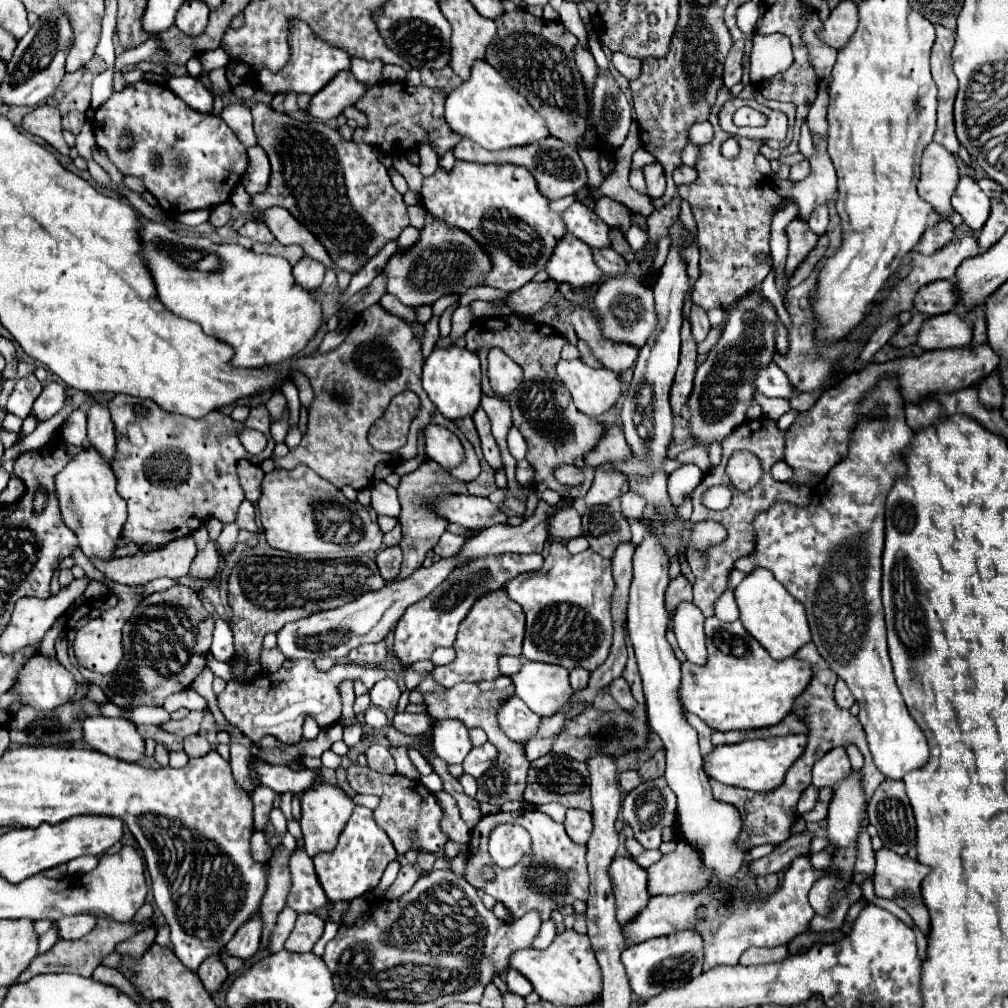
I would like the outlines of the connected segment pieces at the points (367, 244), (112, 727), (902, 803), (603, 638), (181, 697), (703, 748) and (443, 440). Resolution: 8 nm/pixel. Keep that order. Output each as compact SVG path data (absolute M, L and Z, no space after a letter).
M253 105L251 113L257 141L271 161L269 185L263 193L251 195L251 207L285 207L321 241L337 269L355 275L363 267L363 263L375 257L389 241L397 241L401 231L411 225L407 217L407 205L403 203L403 197L397 193L397 189L391 185L385 165L379 163L377 149L367 143L359 145L353 141L345 141L339 131L331 129L325 123L293 121L287 113L277 113L267 105Z
M103 715L87 717L83 721L83 735L95 751L101 751L115 759L123 759L127 763L143 761L143 737L127 719L111 719Z
M885 779L877 787L869 803L869 823L877 827L883 845L897 855L907 855L915 847L917 829L903 781Z
M551 543L551 553L545 559L543 569L515 577L507 583L505 591L527 615L523 641L525 659L561 665L569 671L575 667L595 671L601 663L605 663L613 637L609 609L611 595L615 591L609 559L591 549L571 555L565 543Z
M193 689L179 691L179 693L171 695L171 697L167 697L165 703L163 703L163 707L169 713L173 713L173 711L177 711L181 707L187 707L187 709L205 709L205 705L207 705L207 701L199 693L195 693Z
M687 713L687 721L697 729L697 733L699 733L699 747L700 752L703 757L709 754L709 747L713 747L713 743L711 743L711 727L709 725L705 725L701 719L697 719L695 715L689 715Z
M429 425L425 429L425 453L447 471L457 467L465 457L459 439L449 429L439 425Z

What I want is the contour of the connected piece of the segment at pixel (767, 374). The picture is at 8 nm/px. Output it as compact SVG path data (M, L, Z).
M773 361L769 365L765 365L765 369L759 369L759 373L755 377L755 387L759 393L763 393L767 397L791 399L795 395L795 389L789 385L789 379Z

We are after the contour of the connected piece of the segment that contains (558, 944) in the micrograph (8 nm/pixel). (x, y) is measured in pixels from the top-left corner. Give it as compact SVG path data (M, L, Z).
M573 929L555 937L555 941L545 951L521 949L511 955L509 967L519 969L533 985L535 993L553 1005L565 1007L585 1007L589 1003L597 1003L601 999L603 981L601 969L595 959L595 953L589 945L587 935L579 935Z

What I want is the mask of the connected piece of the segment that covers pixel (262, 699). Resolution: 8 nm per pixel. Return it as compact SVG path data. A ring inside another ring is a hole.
M285 659L281 669L275 673L262 673L257 681L227 683L217 701L225 719L239 727L253 743L261 741L265 735L273 735L285 745L297 745L301 741L305 717L313 717L319 727L329 727L341 719L339 683L343 679L353 681L356 677L360 677L364 683L368 679L370 690L377 681L387 677L387 671L377 665L357 665L349 661L339 661L329 671L319 671L309 659ZM289 683L295 685L291 687Z

